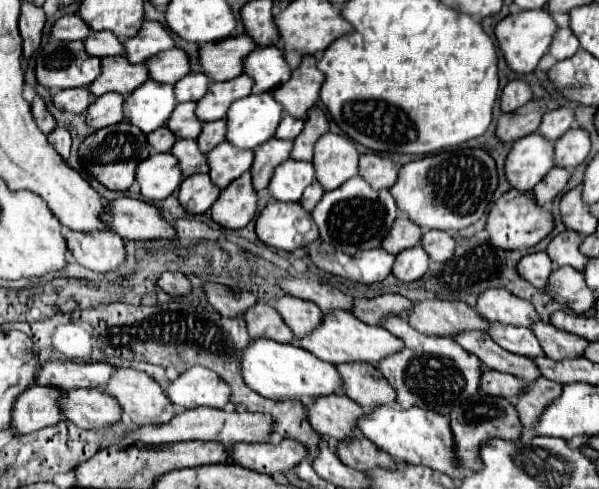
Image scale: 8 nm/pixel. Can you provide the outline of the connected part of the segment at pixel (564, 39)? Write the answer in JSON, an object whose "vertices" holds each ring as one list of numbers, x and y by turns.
{"vertices":[[558,28,552,38,552,44,550,44,550,54,556,60,564,60,564,58,570,58,572,54,576,54,578,50,580,50,580,42,574,36,574,32,570,28]]}

